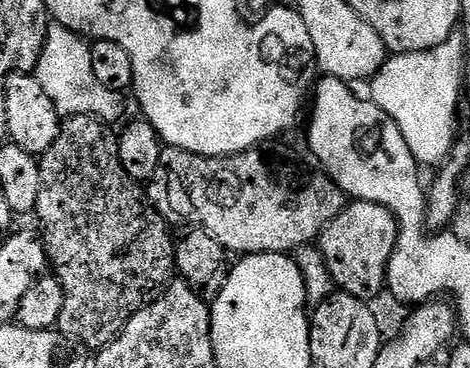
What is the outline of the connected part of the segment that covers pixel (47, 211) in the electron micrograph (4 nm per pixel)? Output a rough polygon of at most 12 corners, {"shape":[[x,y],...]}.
{"shape":[[70,116],[38,159],[57,329],[105,349],[176,273],[119,139]]}

